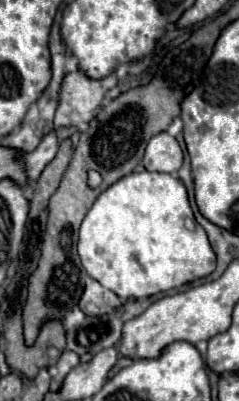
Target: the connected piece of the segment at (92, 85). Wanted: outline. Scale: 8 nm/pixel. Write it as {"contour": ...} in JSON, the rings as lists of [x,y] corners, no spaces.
{"contour":[[[82,70],[66,74],[54,120],[70,120],[66,122],[66,126],[74,126],[76,120],[92,120],[106,90],[114,88],[116,84],[118,84],[116,72],[100,80],[88,78]]]}

